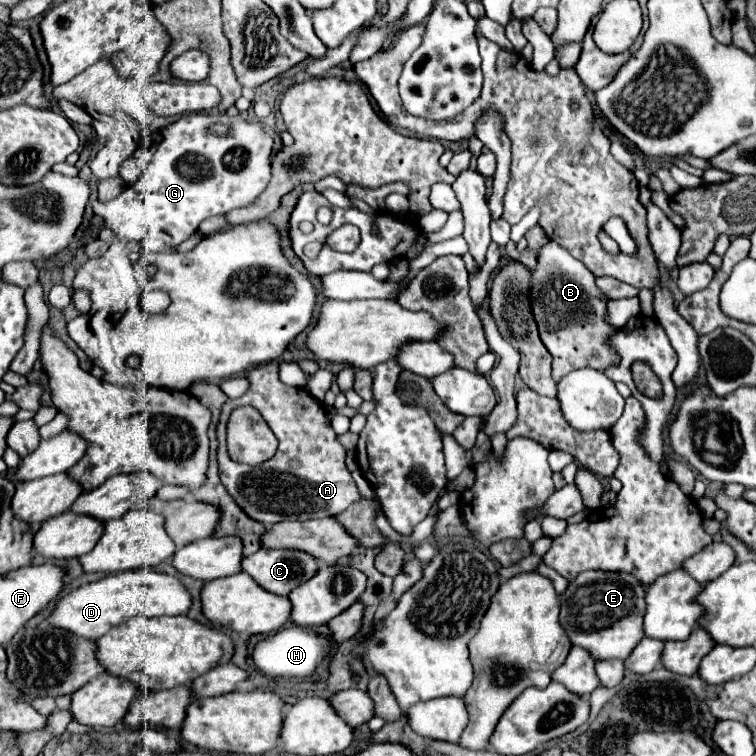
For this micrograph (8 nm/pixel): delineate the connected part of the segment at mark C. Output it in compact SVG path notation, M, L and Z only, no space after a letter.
M260 548L256 554L242 560L242 568L264 590L278 596L288 596L296 586L304 584L316 574L318 562L314 556L300 550Z

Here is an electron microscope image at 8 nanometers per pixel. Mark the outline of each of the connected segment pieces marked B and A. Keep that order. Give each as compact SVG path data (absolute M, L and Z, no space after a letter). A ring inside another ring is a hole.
M552 240L538 250L536 260L536 268L530 270L530 306L540 340L554 358L552 378L558 382L572 370L594 368L602 372L610 366L618 366L620 356L608 342L612 332L616 332L616 328L606 322L608 296L596 286L592 272Z
M278 362L262 364L246 374L250 388L236 400L226 400L216 426L218 438L218 474L222 486L236 500L236 504L254 520L272 526L284 520L310 520L342 514L350 504L362 496L350 472L344 468L346 448L336 440L330 428L328 414L308 390L292 388L280 382ZM239 406L254 406L278 438L274 458L260 466L236 464L226 454L226 422L230 412Z

